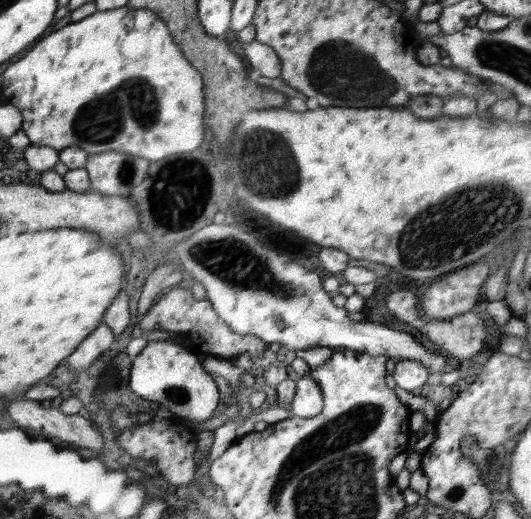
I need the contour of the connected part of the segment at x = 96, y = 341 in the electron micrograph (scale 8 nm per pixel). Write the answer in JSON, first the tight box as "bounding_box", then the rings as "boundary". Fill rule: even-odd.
{"bounding_box":[69,323,115,371],"boundary":[[[99,323],[99,327],[93,333],[89,333],[85,341],[69,355],[71,371],[81,371],[89,367],[113,341],[115,341],[115,335],[111,329],[105,323]]]}

